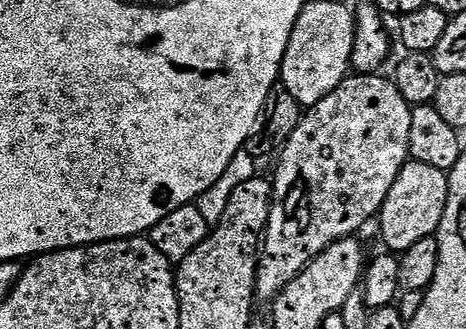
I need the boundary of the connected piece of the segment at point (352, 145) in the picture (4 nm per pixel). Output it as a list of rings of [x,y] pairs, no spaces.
[[[350,75],[345,78],[344,83],[331,95],[327,95],[319,104],[312,106],[302,116],[299,127],[295,127],[295,135],[285,144],[284,149],[280,150],[279,158],[281,162],[277,165],[277,177],[272,178],[273,183],[273,206],[269,212],[269,222],[265,228],[265,236],[261,242],[261,252],[259,254],[259,264],[257,267],[257,288],[255,297],[258,302],[272,302],[281,292],[290,285],[309,264],[323,251],[337,241],[342,241],[344,237],[352,237],[360,234],[360,229],[368,223],[369,220],[376,218],[381,212],[381,204],[387,199],[399,171],[405,166],[406,161],[410,160],[409,140],[411,139],[411,115],[413,110],[399,95],[396,85],[388,76],[377,77],[381,75]]]

